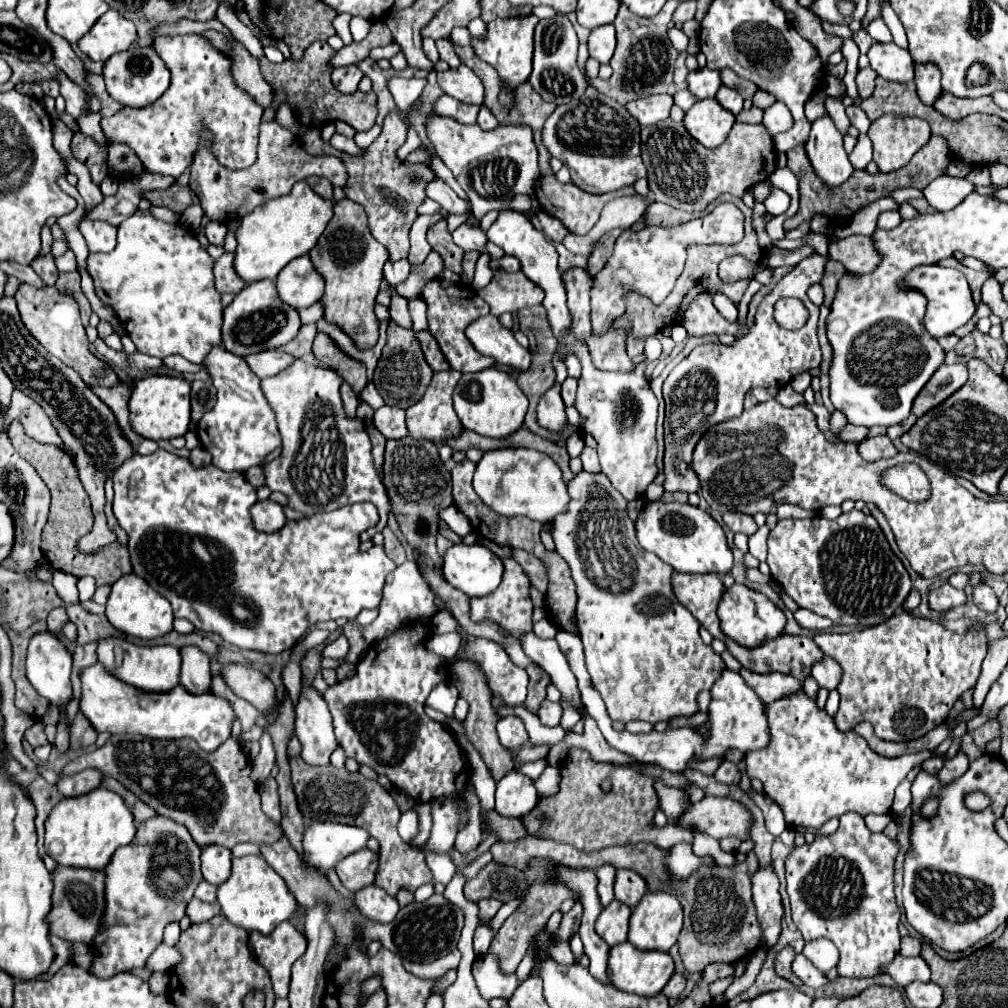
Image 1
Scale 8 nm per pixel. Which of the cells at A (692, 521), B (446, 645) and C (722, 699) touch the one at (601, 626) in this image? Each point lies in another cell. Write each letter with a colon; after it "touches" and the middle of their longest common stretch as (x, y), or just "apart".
A: touches (649, 551)
B: apart
C: touches (590, 678)

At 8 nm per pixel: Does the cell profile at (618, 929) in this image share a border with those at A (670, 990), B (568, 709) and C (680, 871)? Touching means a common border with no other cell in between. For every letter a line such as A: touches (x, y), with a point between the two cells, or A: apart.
A: apart
B: apart
C: apart

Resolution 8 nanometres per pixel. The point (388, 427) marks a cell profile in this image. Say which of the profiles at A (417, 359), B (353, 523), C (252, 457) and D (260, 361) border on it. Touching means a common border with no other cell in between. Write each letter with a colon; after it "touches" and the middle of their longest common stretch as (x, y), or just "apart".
A: touches (396, 405)
B: apart
C: apart
D: apart

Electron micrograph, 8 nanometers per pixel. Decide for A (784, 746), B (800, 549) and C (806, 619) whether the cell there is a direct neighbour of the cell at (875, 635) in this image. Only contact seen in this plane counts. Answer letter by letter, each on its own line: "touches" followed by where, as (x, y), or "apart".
A: touches (839, 729)
B: touches (876, 624)
C: touches (822, 631)

